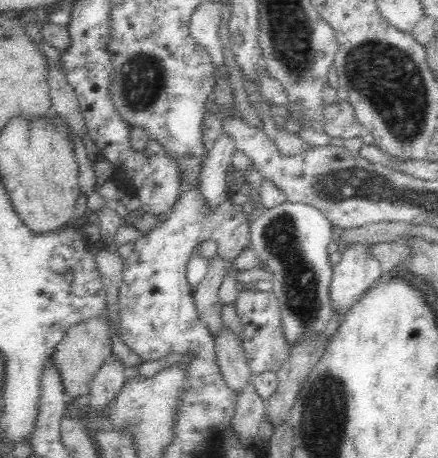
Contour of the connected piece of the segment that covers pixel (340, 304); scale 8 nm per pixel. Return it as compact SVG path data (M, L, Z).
M354 244L342 247L342 257L339 263L333 266L333 279L331 279L329 297L332 311L338 311L340 319L343 318L343 313L349 307L353 307L353 303L357 303L357 299L361 299L361 295L369 292L370 288L373 288L380 279L382 273L381 261L373 258L369 251L371 251L371 244Z

